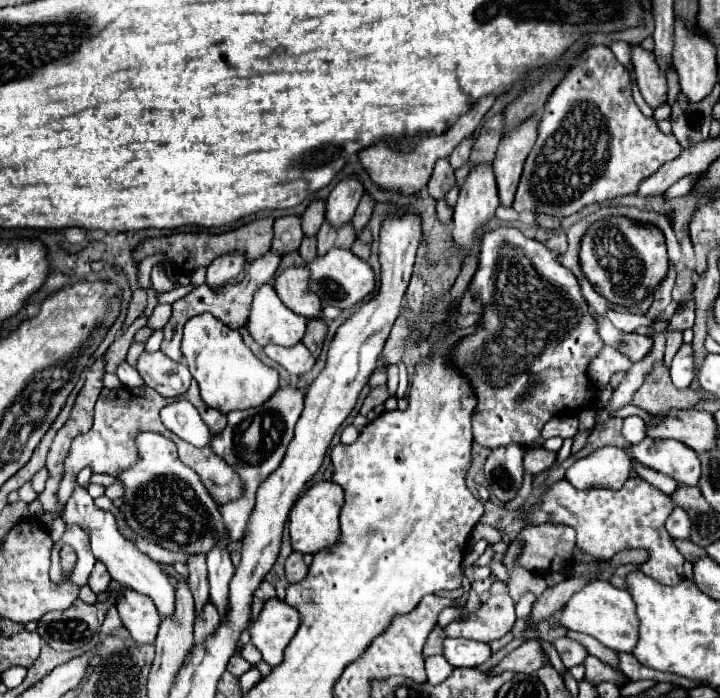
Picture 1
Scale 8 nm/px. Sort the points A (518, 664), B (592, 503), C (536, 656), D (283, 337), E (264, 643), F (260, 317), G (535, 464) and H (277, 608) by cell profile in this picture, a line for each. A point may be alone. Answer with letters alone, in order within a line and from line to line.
A C
B
D F
E H
G

